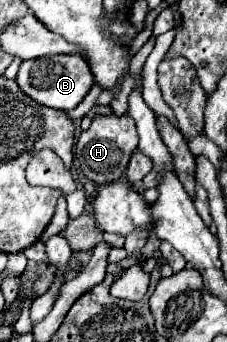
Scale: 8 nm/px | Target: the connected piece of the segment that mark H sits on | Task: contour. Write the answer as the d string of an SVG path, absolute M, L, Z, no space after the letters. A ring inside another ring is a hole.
M97 116L91 122L91 128L81 132L77 144L75 144L75 160L81 168L81 172L93 180L95 184L109 184L113 180L119 180L129 164L129 158L133 150L137 148L137 132L131 116Z

